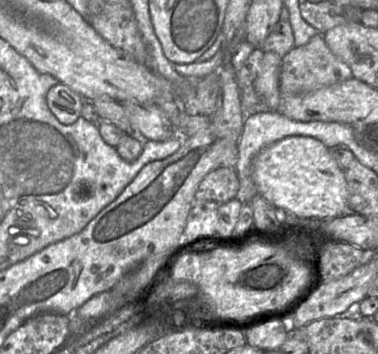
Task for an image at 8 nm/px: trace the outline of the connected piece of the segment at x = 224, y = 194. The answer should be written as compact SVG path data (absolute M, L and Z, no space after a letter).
M220 167L208 173L201 181L195 194L195 201L215 201L226 203L237 198L240 188L235 168Z

